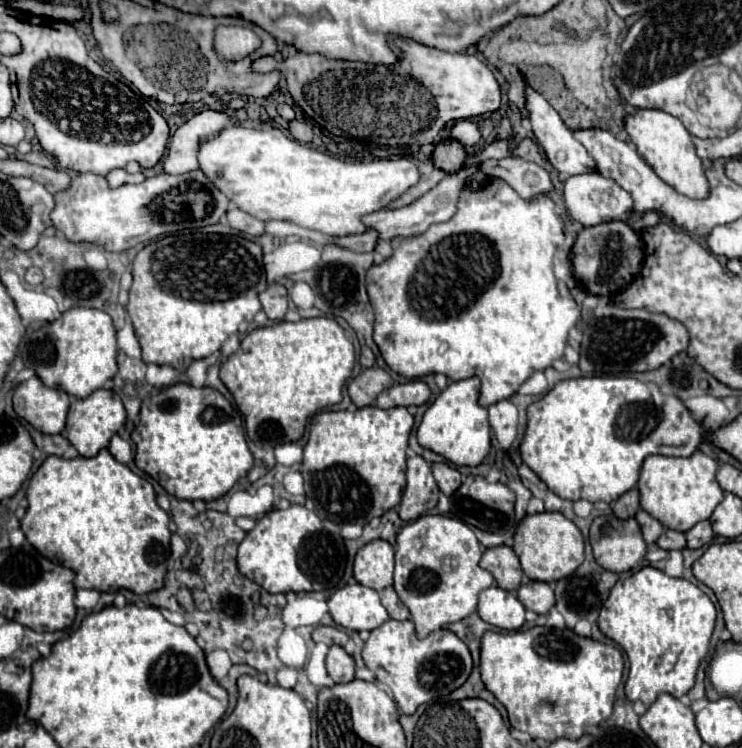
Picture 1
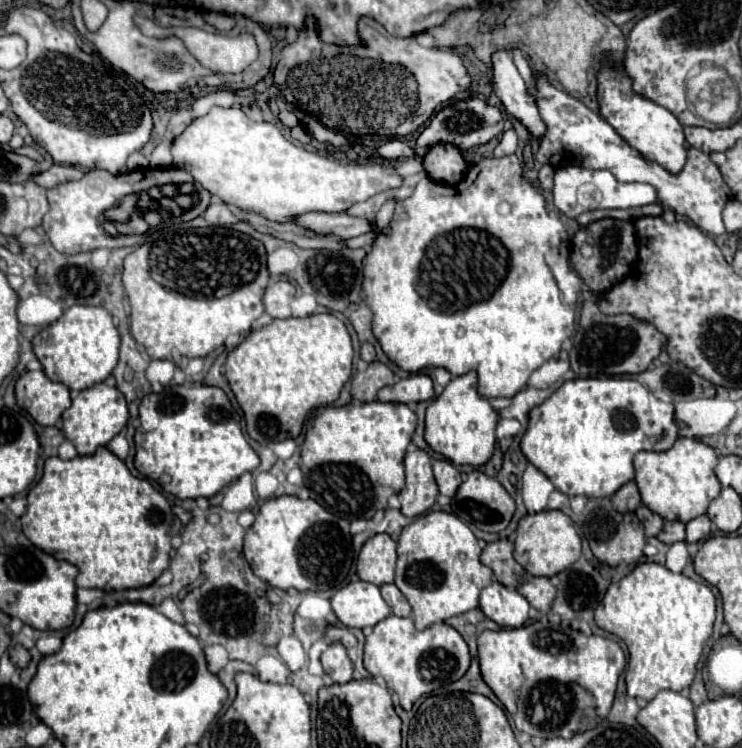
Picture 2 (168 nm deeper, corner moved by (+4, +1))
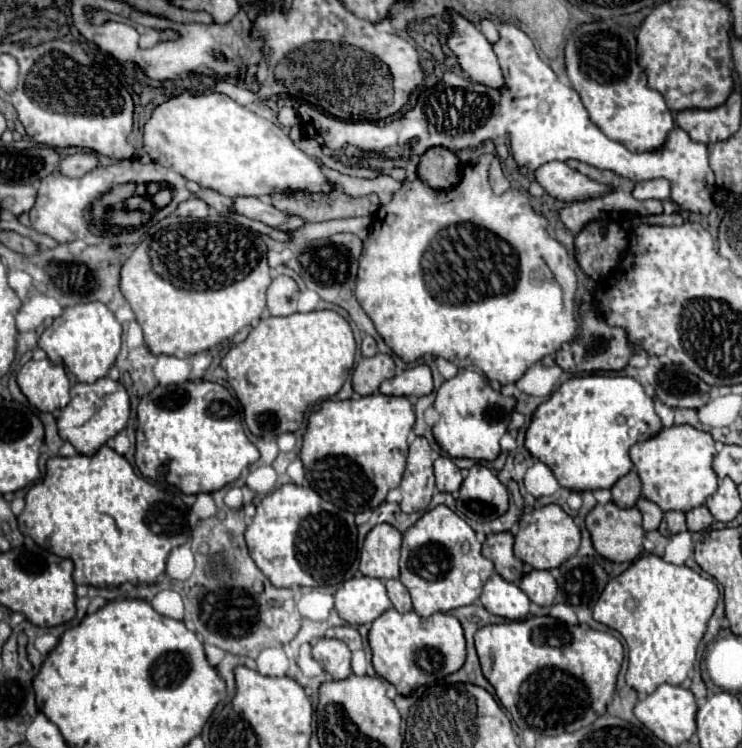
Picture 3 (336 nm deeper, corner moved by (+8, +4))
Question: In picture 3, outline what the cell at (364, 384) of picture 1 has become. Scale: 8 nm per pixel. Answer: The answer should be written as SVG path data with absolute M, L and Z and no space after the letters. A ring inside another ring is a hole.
M377 353L373 357L365 357L353 371L353 389L359 395L379 393L379 385L385 379L395 375L395 361L391 355Z

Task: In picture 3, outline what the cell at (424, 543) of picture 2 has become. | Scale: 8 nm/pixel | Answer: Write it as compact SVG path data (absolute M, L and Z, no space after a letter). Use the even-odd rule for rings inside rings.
M445 505L427 511L403 535L399 567L401 583L409 589L413 609L421 617L475 603L475 593L479 599L483 583L495 573L493 563L481 555L481 543L475 539L475 531Z

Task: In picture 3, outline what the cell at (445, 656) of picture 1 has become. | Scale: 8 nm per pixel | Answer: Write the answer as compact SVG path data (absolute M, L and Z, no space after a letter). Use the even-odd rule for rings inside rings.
M387 609L373 621L369 629L369 645L373 649L373 667L377 675L395 685L401 695L409 695L421 685L445 679L465 663L463 627L457 617L447 613L435 613L423 619L415 611L399 613Z

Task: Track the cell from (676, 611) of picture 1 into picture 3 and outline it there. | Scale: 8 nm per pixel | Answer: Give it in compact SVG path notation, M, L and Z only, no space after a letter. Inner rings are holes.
M691 533L673 535L663 555L665 561L657 555L639 557L627 571L607 583L593 609L593 617L599 623L619 631L627 641L627 685L637 693L649 695L663 683L681 685L695 665L697 647L717 605L719 589L713 581L683 565L691 553Z

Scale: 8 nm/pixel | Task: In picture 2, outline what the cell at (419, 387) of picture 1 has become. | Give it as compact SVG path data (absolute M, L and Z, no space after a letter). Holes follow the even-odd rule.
M415 374L405 380L399 380L393 386L387 386L379 390L377 400L379 402L425 402L433 398L433 382L425 374Z

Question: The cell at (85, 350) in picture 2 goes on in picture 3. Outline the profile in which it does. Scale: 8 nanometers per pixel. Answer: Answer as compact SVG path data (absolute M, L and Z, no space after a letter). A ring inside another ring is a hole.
M79 303L67 307L61 317L57 317L51 327L47 327L39 339L39 347L45 349L53 363L63 365L77 381L95 383L105 377L115 363L121 349L121 325L115 315L103 303Z

